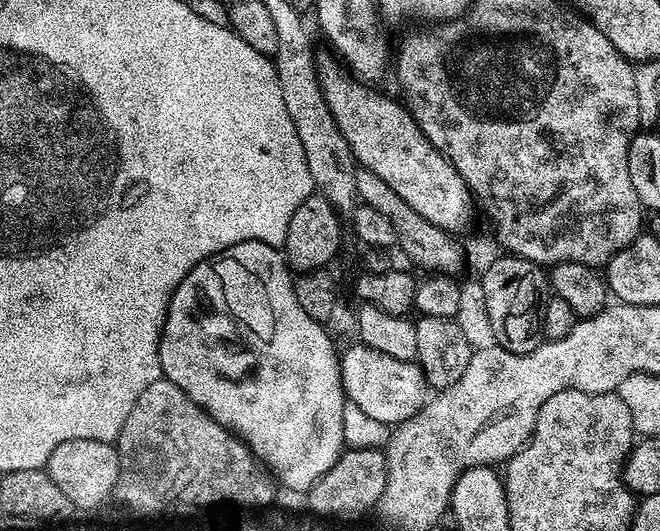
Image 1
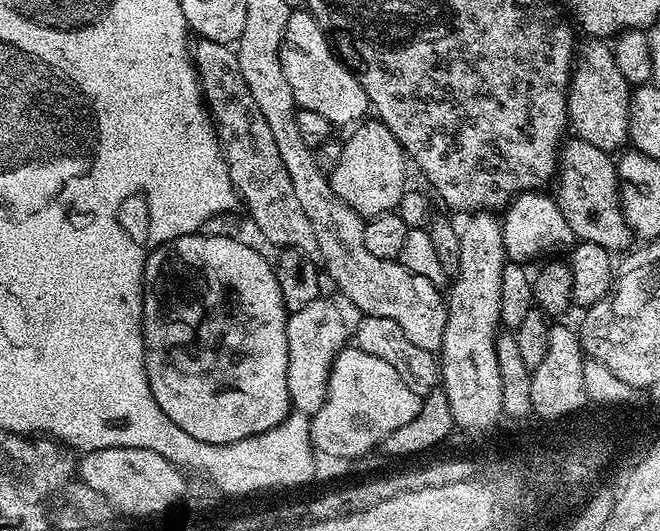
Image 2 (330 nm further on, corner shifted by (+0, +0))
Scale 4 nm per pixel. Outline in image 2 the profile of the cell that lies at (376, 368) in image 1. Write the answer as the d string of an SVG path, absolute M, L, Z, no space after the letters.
M327 298L310 302L302 310L291 313L286 326L286 346L288 347L288 365L286 366L286 386L290 390L292 408L312 417L322 406L328 392L328 373L336 355L346 346L350 328L344 325L344 316Z

